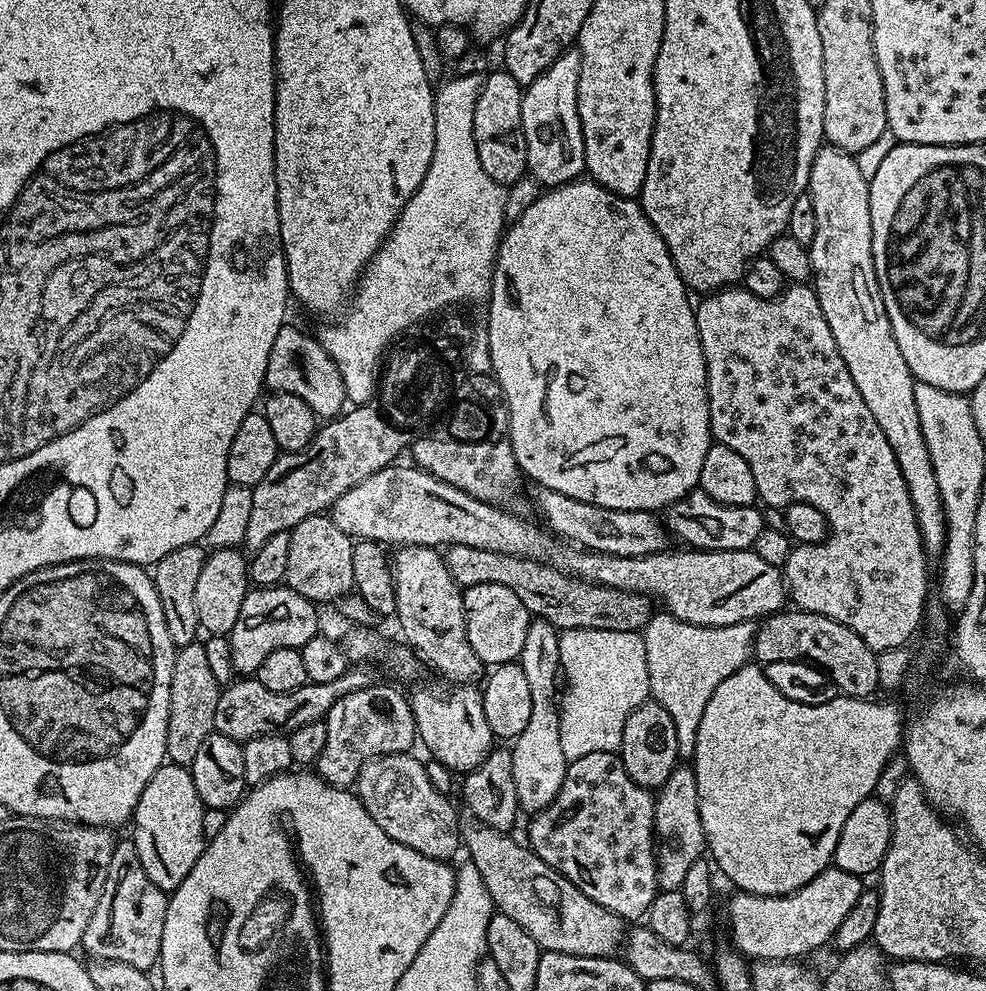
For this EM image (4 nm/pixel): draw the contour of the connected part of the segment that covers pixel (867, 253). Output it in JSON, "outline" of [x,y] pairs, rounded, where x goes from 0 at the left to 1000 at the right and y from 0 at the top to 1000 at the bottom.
{"outline":[[[836,147],[824,164],[817,197],[826,204],[826,220],[830,220],[830,232],[826,236],[822,253],[824,283],[828,300],[834,309],[834,317],[838,317],[838,325],[842,325],[842,337],[846,337],[846,345],[850,345],[850,353],[858,365],[858,373],[862,373],[862,381],[866,381],[866,390],[870,390],[870,398],[874,398],[874,406],[878,406],[882,418],[886,418],[886,426],[890,426],[895,438],[899,438],[899,446],[903,446],[903,454],[907,454],[907,462],[911,462],[911,470],[915,474],[915,482],[919,486],[919,494],[927,511],[927,523],[935,539],[937,556],[952,559],[957,556],[959,519],[955,515],[955,498],[951,498],[951,482],[947,482],[947,466],[943,466],[939,442],[935,442],[931,410],[927,410],[930,384],[919,369],[919,361],[915,361],[915,353],[911,353],[911,345],[905,336],[903,321],[899,317],[899,309],[895,305],[886,272],[880,182],[874,176],[874,172],[870,172],[870,163],[865,154],[856,153],[853,149]]]}

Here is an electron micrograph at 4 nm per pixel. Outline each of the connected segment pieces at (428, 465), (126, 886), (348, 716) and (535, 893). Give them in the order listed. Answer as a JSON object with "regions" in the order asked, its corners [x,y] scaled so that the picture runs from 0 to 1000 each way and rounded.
{"regions":[[[[515,437],[492,439],[470,448],[467,442],[447,442],[445,440],[428,439],[421,445],[421,471],[430,473],[440,482],[448,486],[456,486],[465,494],[490,505],[492,509],[511,507],[523,488],[525,473],[519,448],[515,445]]],[[[133,846],[123,847],[112,866],[112,878],[108,882],[108,890],[103,894],[99,914],[95,914],[95,922],[85,939],[84,960],[89,960],[93,969],[124,971],[128,975],[136,975],[145,981],[157,978],[162,971],[164,934],[168,934],[169,917],[170,904],[160,894],[156,894],[156,890],[152,890],[152,886],[148,886],[136,850]]],[[[378,688],[367,696],[359,696],[339,708],[328,729],[331,751],[318,770],[318,778],[340,795],[356,796],[373,767],[405,759],[417,760],[418,750],[421,752],[424,747],[417,705],[411,699],[409,702],[404,695],[384,688]]],[[[475,829],[469,836],[469,852],[473,857],[475,856],[474,867],[481,874],[485,874],[485,882],[489,882],[489,890],[493,890],[493,898],[497,898],[497,906],[500,913],[505,917],[506,923],[513,926],[521,926],[521,930],[525,930],[525,934],[529,934],[529,938],[533,938],[533,942],[538,942],[538,947],[542,947],[542,951],[546,951],[546,955],[554,961],[569,961],[570,963],[582,963],[583,965],[615,965],[618,967],[626,964],[627,958],[630,956],[631,950],[635,943],[634,929],[630,928],[619,918],[615,918],[615,914],[606,914],[606,910],[602,910],[600,906],[594,906],[594,902],[590,902],[588,898],[580,890],[575,888],[570,882],[566,882],[558,874],[554,874],[554,870],[550,870],[550,866],[546,866],[546,862],[542,862],[540,857],[527,852],[522,848],[522,843],[506,840],[493,834],[492,831],[485,831],[482,829]]]]}

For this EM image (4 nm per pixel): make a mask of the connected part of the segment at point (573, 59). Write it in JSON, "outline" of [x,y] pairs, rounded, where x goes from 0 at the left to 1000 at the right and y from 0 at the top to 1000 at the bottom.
{"outline":[[[574,48],[557,69],[531,90],[529,131],[533,135],[535,174],[553,191],[565,190],[593,177],[590,123],[586,119],[586,75],[590,71],[588,49]]]}

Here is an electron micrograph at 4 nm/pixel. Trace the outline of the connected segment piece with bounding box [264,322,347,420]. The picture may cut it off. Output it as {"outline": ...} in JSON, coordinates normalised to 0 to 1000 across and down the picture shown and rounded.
{"outline":[[[290,325],[278,341],[268,378],[268,388],[275,397],[301,398],[326,423],[342,421],[352,405],[342,367],[331,357],[322,340],[315,340],[295,327]]]}

